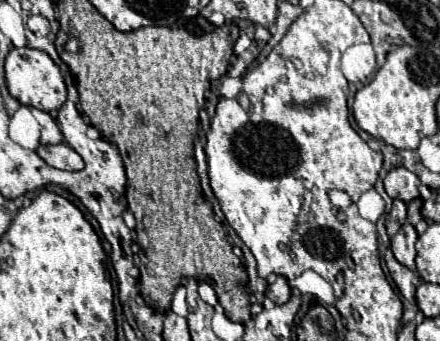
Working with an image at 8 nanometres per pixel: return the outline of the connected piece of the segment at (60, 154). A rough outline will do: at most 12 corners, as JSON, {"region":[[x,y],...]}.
{"region":[[65,142],[39,146],[53,168],[83,170],[83,158]]}

